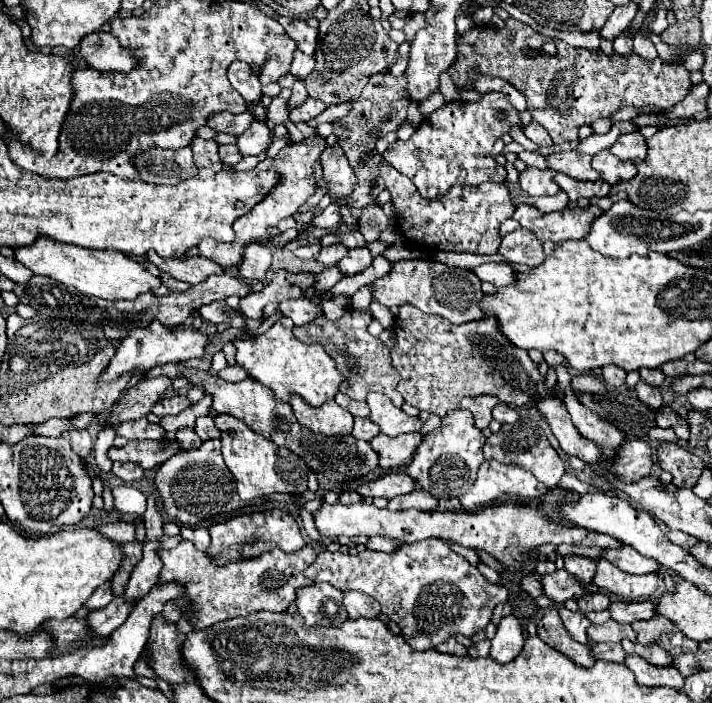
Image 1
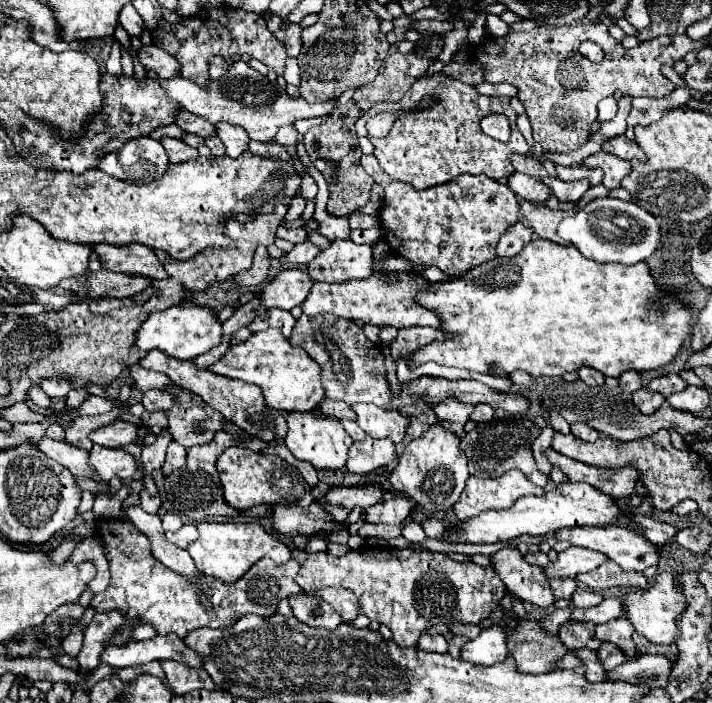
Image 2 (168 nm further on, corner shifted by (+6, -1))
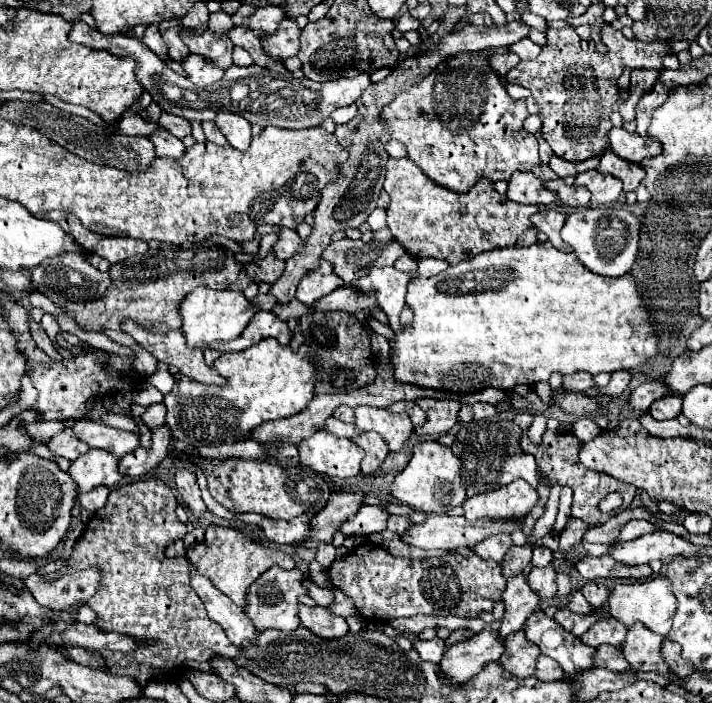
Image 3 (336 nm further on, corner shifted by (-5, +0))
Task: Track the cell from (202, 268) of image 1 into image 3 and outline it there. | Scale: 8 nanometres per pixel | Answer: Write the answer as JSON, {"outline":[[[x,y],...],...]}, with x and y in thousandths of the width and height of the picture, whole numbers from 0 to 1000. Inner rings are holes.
{"outline":[[[72,303],[69,312],[83,317],[88,329],[97,329],[119,357],[147,366],[156,377],[176,371],[187,363],[201,363],[209,354],[204,343],[181,337],[139,337],[136,331],[122,331],[122,326],[117,326],[111,314],[105,314],[105,309],[88,309],[86,303]]]}

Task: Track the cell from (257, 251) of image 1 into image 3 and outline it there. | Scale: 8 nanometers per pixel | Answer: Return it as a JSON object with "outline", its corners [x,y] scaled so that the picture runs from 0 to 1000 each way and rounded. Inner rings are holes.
{"outline":[[[378,360],[372,368],[364,368],[361,374],[353,374],[353,383],[355,383],[353,391],[350,391],[353,400],[386,403],[400,383],[400,371],[389,368],[383,360]]]}

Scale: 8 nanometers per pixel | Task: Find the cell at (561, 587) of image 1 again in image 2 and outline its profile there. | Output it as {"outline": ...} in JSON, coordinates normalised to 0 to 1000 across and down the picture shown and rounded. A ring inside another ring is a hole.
{"outline":[[[713,774],[688,791],[691,808],[708,828],[708,834],[733,853],[742,853],[758,865],[770,865],[778,856],[778,845],[770,825],[756,805],[744,805],[725,777]]]}

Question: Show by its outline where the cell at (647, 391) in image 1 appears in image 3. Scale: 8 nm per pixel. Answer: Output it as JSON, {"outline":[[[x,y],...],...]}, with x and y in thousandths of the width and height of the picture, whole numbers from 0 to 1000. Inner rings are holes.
{"outline":[[[937,562],[926,570],[920,570],[912,579],[912,587],[917,596],[931,599],[931,596],[948,596],[956,587],[956,565],[954,562]]]}

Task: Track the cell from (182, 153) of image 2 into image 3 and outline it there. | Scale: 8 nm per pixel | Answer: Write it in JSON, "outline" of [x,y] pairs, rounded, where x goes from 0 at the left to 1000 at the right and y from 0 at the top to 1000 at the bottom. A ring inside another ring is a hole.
{"outline":[[[221,186],[218,192],[212,192],[212,201],[218,203],[218,218],[221,223],[254,223],[260,218],[260,206],[254,198],[249,198],[246,192],[240,192],[237,186]]]}

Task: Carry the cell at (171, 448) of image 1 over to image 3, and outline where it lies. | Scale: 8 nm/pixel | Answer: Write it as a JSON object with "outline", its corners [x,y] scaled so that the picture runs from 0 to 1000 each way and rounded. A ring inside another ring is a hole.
{"outline":[[[125,639],[117,650],[105,653],[97,673],[111,687],[111,698],[119,701],[136,690],[164,690],[173,681],[167,670],[167,650],[147,639]]]}

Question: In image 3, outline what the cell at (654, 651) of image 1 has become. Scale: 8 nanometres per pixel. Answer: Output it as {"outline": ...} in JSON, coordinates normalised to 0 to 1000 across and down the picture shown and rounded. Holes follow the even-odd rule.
{"outline":[[[841,917],[841,935],[836,935],[836,946],[855,952],[855,954],[878,954],[883,952],[881,940],[875,937],[875,929],[869,920],[861,917]]]}

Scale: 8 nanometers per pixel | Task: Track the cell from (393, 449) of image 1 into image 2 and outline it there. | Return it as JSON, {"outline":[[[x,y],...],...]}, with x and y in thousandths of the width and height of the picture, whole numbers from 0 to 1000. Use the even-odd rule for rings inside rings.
{"outline":[[[514,620],[497,629],[489,646],[486,666],[500,674],[517,674],[534,663],[545,663],[556,651],[556,634],[551,626],[531,626]]]}

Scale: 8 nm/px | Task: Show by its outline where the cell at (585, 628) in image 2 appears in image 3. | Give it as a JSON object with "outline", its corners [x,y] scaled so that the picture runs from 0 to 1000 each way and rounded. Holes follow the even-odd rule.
{"outline":[[[853,878],[847,883],[838,883],[827,898],[822,898],[816,903],[816,912],[830,920],[841,920],[847,915],[872,920],[878,912],[878,900],[881,900],[881,892],[872,883],[867,883],[864,878]]]}

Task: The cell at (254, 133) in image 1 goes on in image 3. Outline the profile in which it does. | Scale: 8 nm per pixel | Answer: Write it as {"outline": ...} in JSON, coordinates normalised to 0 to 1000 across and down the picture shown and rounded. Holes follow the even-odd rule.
{"outline":[[[308,161],[302,169],[302,178],[310,183],[310,189],[316,192],[324,209],[336,215],[350,212],[355,192],[353,192],[353,178],[344,172],[344,166],[327,164],[327,161]]]}

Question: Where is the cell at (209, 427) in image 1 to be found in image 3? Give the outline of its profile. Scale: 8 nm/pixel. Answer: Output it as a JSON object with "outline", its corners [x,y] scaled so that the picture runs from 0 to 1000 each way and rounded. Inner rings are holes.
{"outline":[[[375,479],[350,496],[333,499],[333,502],[316,502],[299,516],[299,522],[322,539],[322,550],[305,550],[305,548],[288,548],[288,545],[274,545],[265,536],[246,533],[246,548],[237,562],[232,562],[232,576],[235,576],[235,605],[240,607],[243,624],[257,627],[260,636],[288,636],[288,633],[313,633],[338,624],[338,619],[347,619],[355,607],[383,599],[383,596],[397,596],[409,593],[440,570],[442,565],[442,514],[434,511],[434,494],[420,491],[412,496],[409,491],[395,491],[386,485],[386,479]]]}

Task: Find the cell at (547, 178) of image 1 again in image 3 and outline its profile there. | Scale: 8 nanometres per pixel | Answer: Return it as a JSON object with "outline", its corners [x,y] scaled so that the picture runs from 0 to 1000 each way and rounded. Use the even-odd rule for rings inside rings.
{"outline":[[[721,246],[715,255],[712,280],[729,289],[749,289],[757,294],[771,294],[782,286],[782,275],[765,269],[763,257],[749,246]]]}

